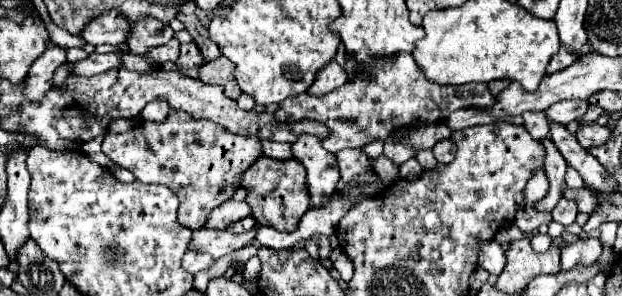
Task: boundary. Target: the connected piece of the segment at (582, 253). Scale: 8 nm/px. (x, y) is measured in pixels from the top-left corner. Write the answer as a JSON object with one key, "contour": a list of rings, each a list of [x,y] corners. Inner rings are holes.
{"contour":[[[585,238],[575,244],[561,246],[561,270],[571,270],[575,266],[591,266],[601,256],[603,244],[599,238]]]}

